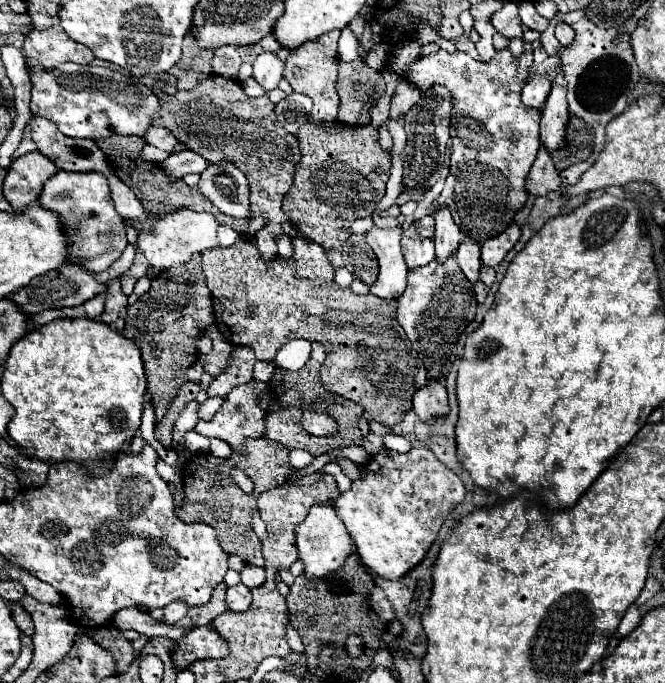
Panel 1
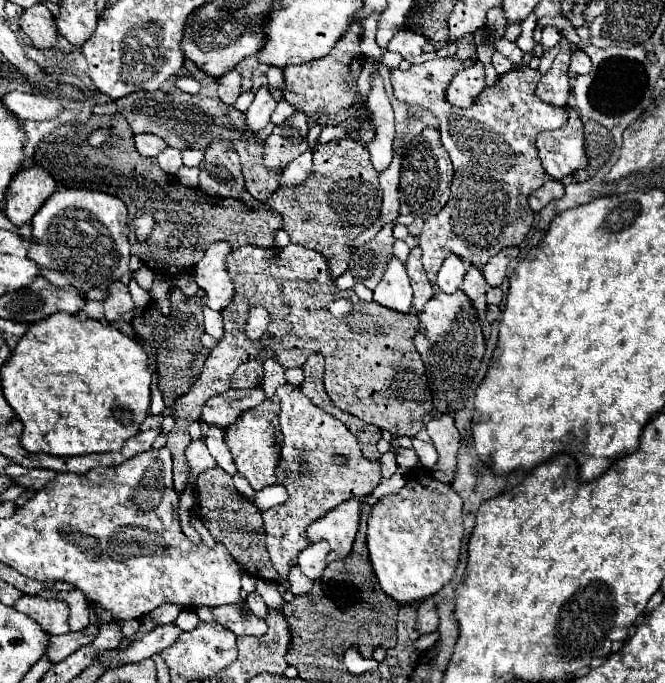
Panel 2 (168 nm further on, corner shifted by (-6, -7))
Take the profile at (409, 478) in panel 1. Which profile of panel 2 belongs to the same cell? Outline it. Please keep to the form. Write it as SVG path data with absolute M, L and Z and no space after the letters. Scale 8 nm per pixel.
M411 470L407 484L399 494L389 494L371 506L367 516L367 548L373 572L383 588L399 604L413 604L439 592L451 578L457 566L463 536L463 500L455 494L451 484L439 482L429 470Z

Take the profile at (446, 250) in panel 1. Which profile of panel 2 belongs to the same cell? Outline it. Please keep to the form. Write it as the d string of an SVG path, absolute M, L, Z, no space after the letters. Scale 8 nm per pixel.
M447 256L441 270L437 272L437 286L443 292L455 292L461 286L463 276L469 270L469 266L471 264L467 264L465 260L459 260L455 256Z

